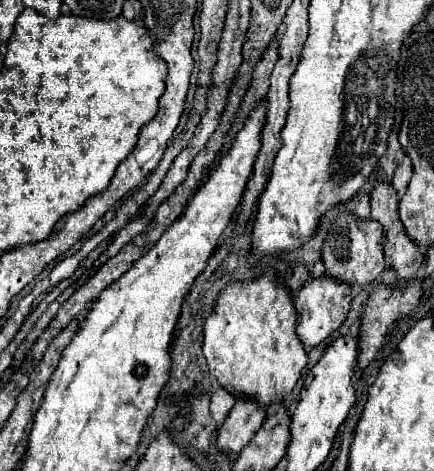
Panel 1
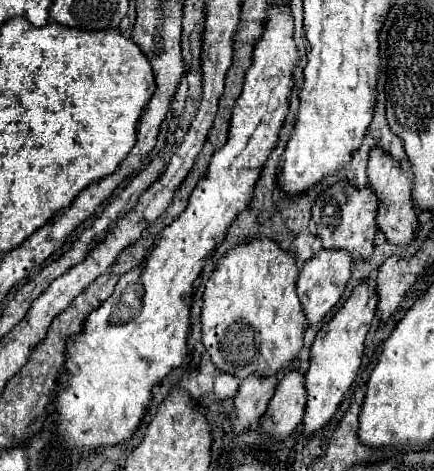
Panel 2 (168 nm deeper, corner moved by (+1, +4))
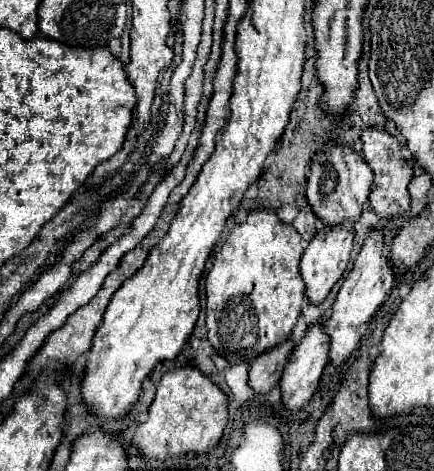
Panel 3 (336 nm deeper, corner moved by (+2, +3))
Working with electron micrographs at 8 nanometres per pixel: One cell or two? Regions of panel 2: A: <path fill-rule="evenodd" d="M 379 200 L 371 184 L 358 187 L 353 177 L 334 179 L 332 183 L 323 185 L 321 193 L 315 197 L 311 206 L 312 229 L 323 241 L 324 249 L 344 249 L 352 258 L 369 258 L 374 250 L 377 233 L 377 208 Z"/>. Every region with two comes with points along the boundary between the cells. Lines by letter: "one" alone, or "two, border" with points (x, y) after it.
A: one

